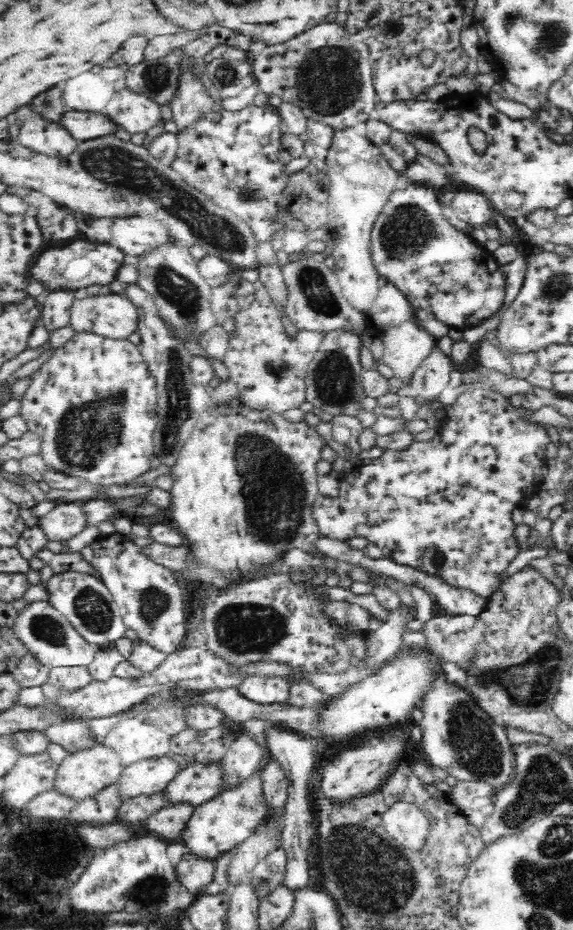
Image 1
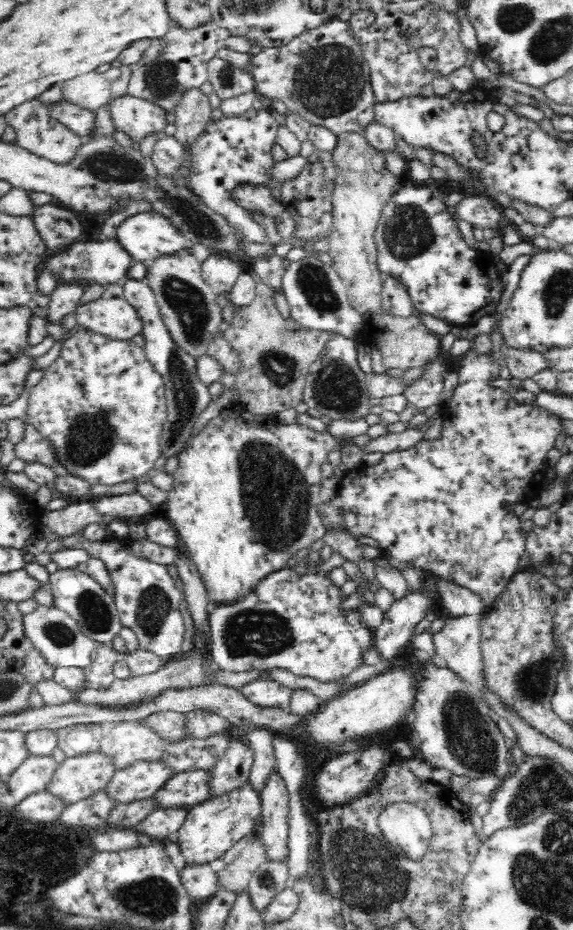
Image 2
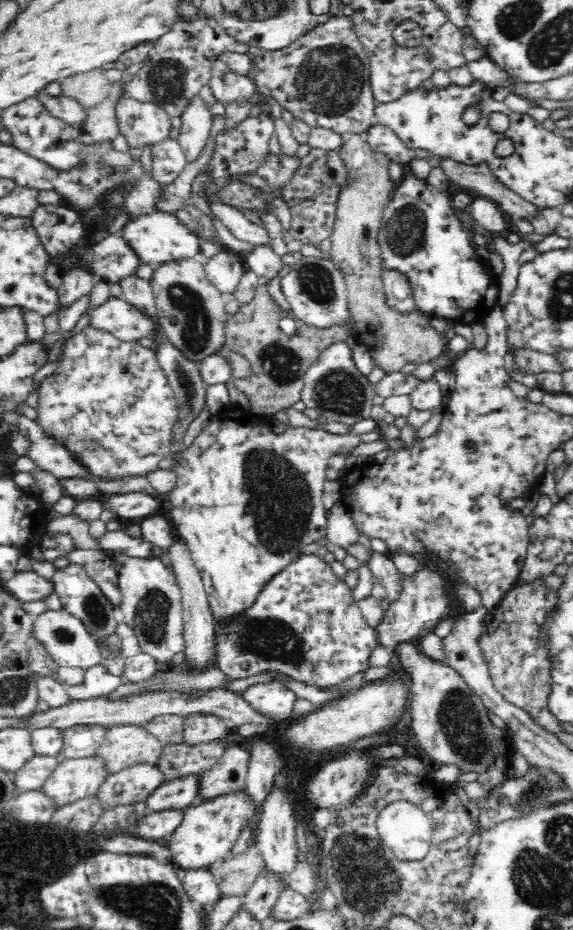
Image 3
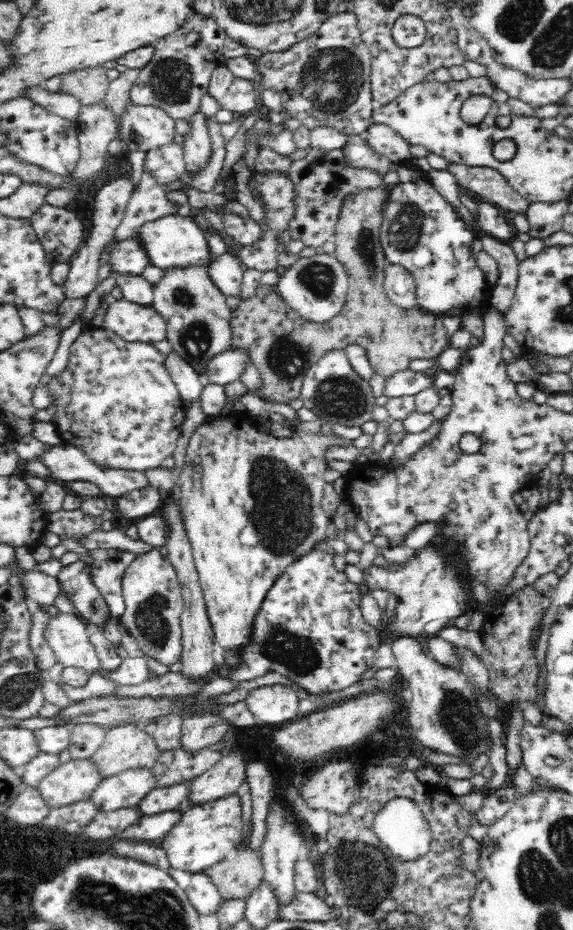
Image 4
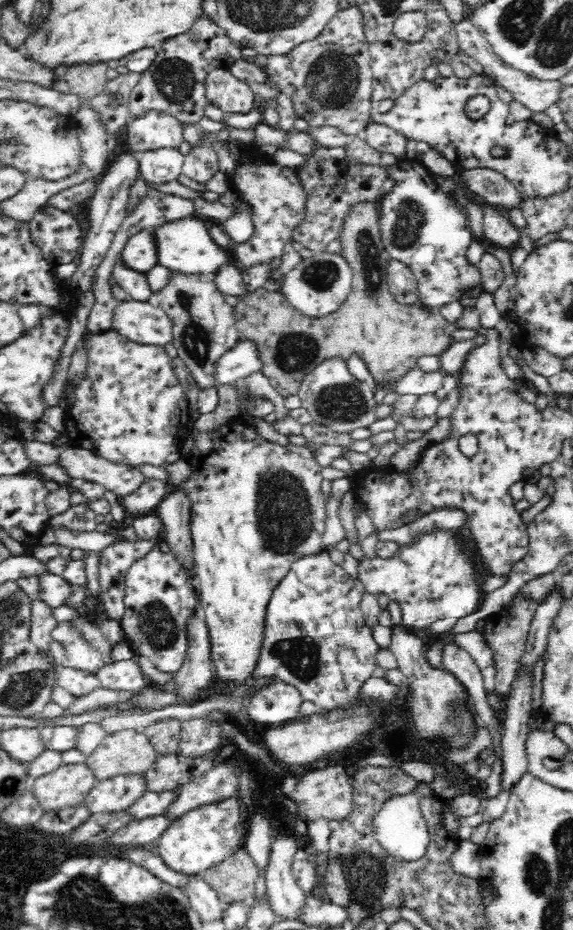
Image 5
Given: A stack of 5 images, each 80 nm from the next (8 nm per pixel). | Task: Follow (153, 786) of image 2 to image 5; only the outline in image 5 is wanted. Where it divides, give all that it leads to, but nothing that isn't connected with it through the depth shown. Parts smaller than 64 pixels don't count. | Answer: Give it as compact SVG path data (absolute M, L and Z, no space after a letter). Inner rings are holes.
M146 773L118 774L106 780L98 780L88 792L84 803L92 813L126 810L148 791Z

